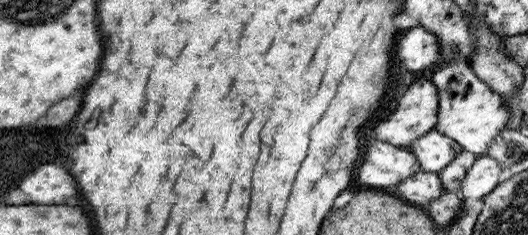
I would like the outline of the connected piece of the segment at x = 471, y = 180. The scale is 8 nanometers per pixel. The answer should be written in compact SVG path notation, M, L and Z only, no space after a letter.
M480 155L469 168L462 181L460 197L481 199L491 193L501 179L502 165L487 155Z

